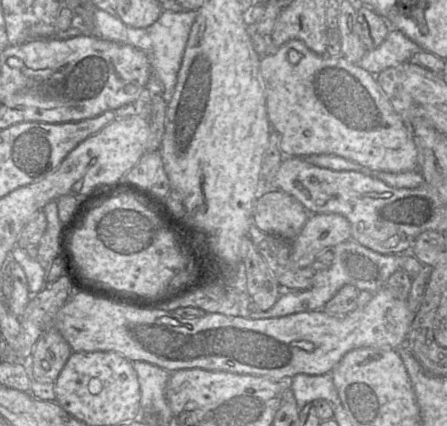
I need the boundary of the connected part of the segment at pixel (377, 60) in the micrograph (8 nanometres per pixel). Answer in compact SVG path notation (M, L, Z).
M391 29L383 43L373 51L365 53L358 65L377 76L383 70L410 61L421 48L400 30Z

